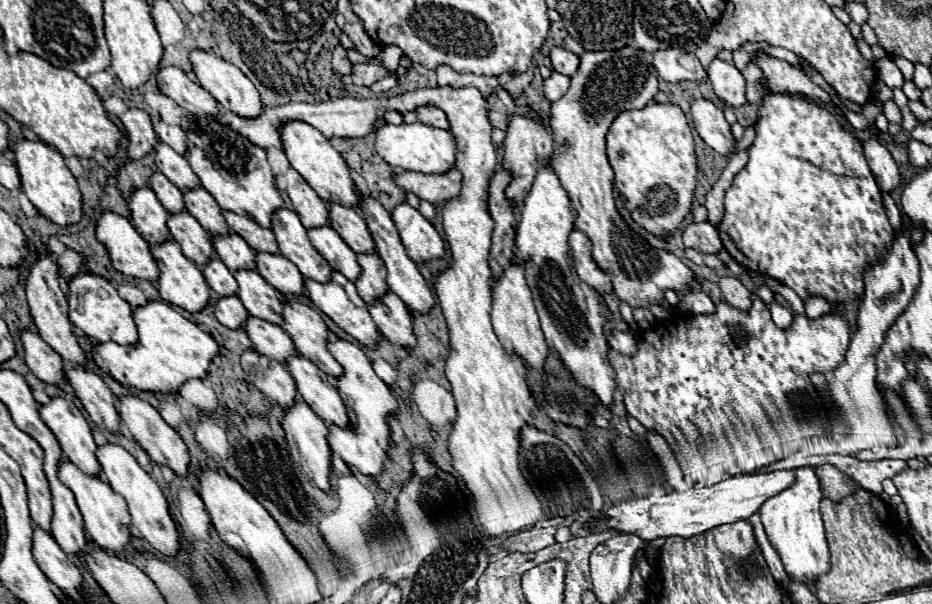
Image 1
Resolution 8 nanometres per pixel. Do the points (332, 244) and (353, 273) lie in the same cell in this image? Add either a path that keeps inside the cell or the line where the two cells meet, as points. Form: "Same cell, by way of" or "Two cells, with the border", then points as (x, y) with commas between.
Same cell, by way of (340, 257)

